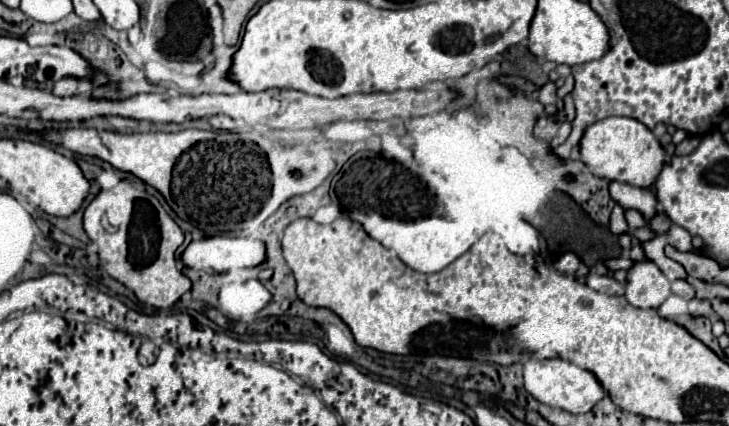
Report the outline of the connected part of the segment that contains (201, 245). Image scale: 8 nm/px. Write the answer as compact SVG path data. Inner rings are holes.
M212 236L206 240L192 242L184 254L182 262L188 268L224 274L238 268L254 268L266 260L266 246L254 238L236 236Z

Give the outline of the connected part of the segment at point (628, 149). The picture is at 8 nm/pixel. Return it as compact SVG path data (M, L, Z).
M610 116L586 128L580 140L580 158L594 176L632 184L638 188L652 188L662 166L666 164L666 150L660 140L636 118Z

